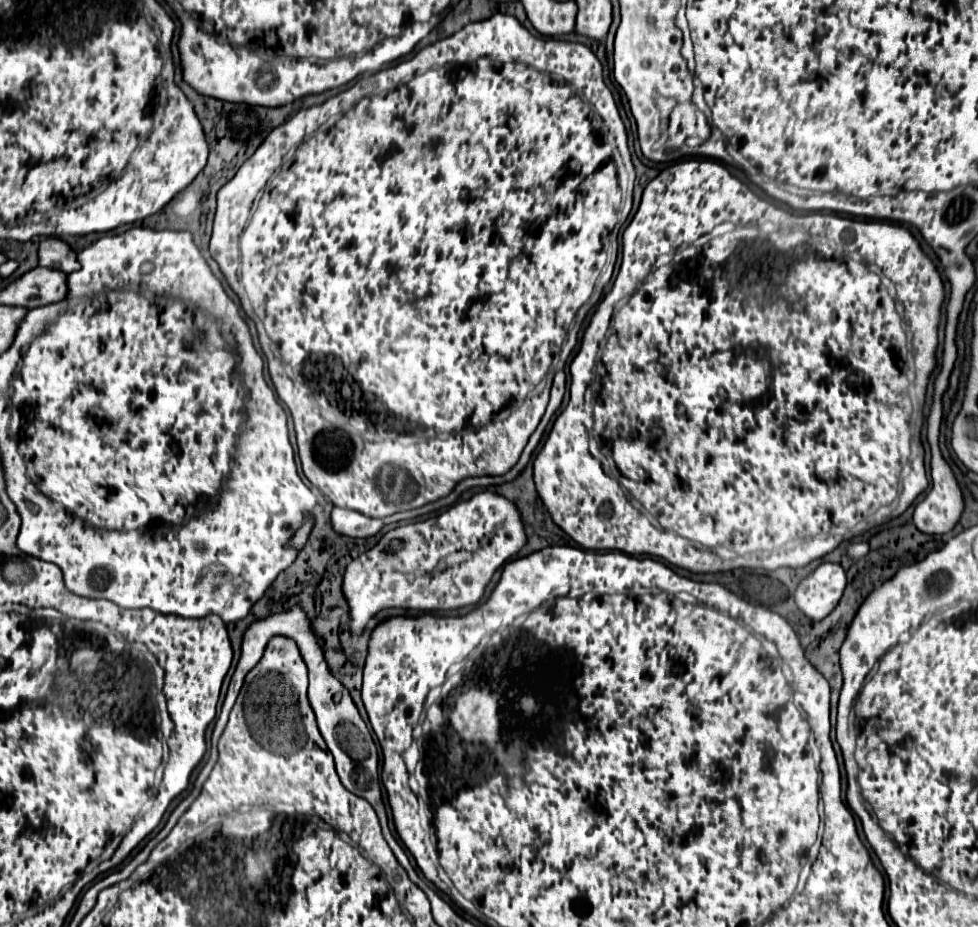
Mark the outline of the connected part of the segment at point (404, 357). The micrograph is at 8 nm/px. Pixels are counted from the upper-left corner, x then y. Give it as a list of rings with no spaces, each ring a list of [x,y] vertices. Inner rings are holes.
[[[496,13],[490,19],[478,21],[478,23],[468,23],[464,29],[460,29],[458,33],[454,33],[452,37],[446,37],[442,41],[418,51],[410,61],[402,61],[396,67],[378,71],[373,75],[366,75],[362,79],[356,81],[350,89],[348,95],[338,93],[336,97],[330,97],[326,103],[322,105],[314,105],[308,109],[300,109],[296,115],[292,115],[288,121],[284,121],[282,125],[278,125],[268,139],[262,143],[262,147],[258,147],[258,151],[238,169],[238,173],[234,175],[232,181],[228,181],[220,191],[218,191],[218,209],[216,209],[216,217],[214,217],[214,231],[212,231],[212,239],[210,239],[210,253],[214,257],[214,261],[220,265],[228,285],[234,289],[234,293],[240,297],[240,303],[244,307],[245,315],[252,319],[256,324],[259,342],[263,354],[268,357],[268,371],[274,387],[278,391],[278,397],[286,403],[286,407],[292,413],[294,419],[294,429],[296,429],[296,439],[298,439],[298,455],[300,455],[300,463],[302,463],[302,471],[308,477],[308,481],[318,487],[336,507],[346,507],[346,509],[354,509],[358,513],[364,513],[366,517],[388,517],[394,515],[398,511],[406,511],[406,509],[416,509],[422,507],[426,503],[432,503],[440,497],[446,497],[454,485],[466,477],[476,477],[476,475],[504,475],[506,471],[510,471],[514,467],[514,463],[518,461],[522,449],[526,447],[530,435],[534,433],[534,429],[538,427],[542,415],[546,411],[550,398],[550,390],[553,383],[554,375],[557,371],[562,370],[566,364],[568,357],[578,344],[578,335],[581,325],[591,308],[596,306],[600,301],[604,287],[611,280],[614,266],[618,254],[618,234],[621,226],[626,221],[633,204],[633,189],[636,179],[636,172],[631,160],[631,153],[628,147],[628,135],[626,127],[616,109],[614,97],[610,93],[610,89],[604,85],[602,79],[602,65],[598,61],[598,57],[582,43],[570,41],[544,41],[534,37],[526,27],[522,27],[518,23],[516,17],[512,15],[504,15],[504,13]],[[613,153],[620,153],[620,159],[612,157]],[[542,209],[546,209],[548,213],[556,211],[554,215],[546,213],[546,215],[538,215]],[[328,369],[336,371],[336,381],[334,377],[328,377]],[[314,379],[330,379],[330,387],[334,387],[334,391],[338,391],[338,395],[348,397],[348,405],[350,405],[350,419],[352,417],[364,417],[364,431],[354,431],[354,429],[346,429],[346,423],[342,423],[342,427],[338,427],[338,423],[334,423],[334,419],[324,419],[320,415],[322,407],[326,407],[326,395],[318,395],[318,391],[314,391]]]

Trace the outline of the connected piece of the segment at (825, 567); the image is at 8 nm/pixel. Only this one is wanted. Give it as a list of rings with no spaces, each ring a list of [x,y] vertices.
[[[822,563],[798,583],[794,591],[796,607],[812,621],[820,621],[836,607],[844,587],[844,569],[838,563]]]

